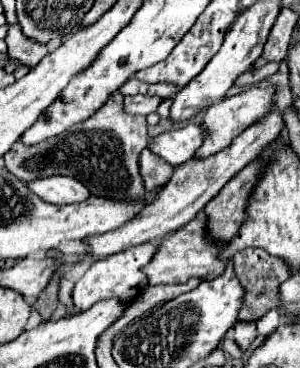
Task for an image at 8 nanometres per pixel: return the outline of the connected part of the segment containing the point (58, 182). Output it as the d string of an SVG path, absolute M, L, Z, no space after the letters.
M53 175L53 177L41 177L27 183L29 191L41 197L47 203L53 205L71 205L85 201L91 193L81 185L79 181L73 181L73 177L65 175Z

